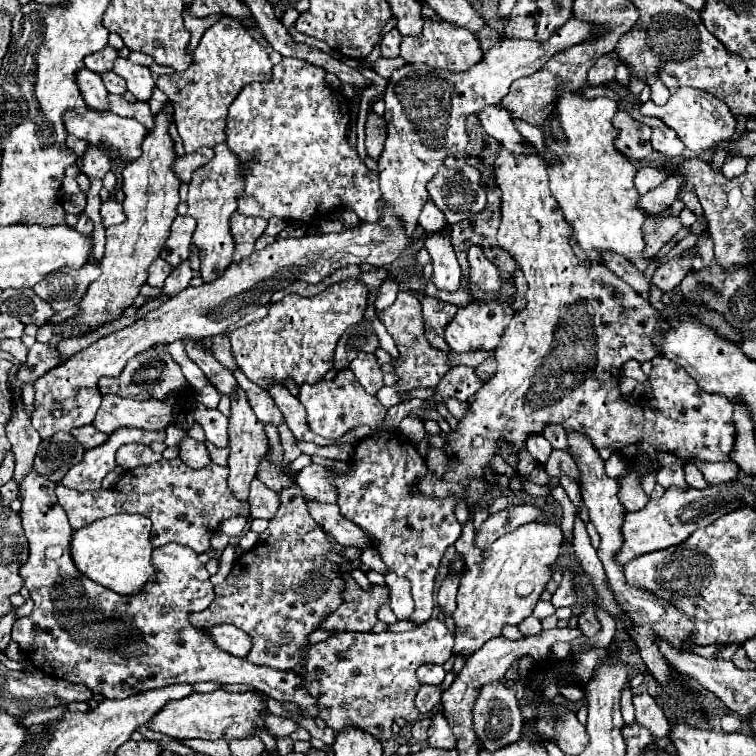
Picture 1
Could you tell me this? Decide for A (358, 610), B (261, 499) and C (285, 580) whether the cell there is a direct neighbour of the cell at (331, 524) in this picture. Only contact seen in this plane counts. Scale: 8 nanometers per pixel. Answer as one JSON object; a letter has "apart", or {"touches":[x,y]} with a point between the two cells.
{"A":"apart","B":"apart","C":{"touches":[320,525]}}

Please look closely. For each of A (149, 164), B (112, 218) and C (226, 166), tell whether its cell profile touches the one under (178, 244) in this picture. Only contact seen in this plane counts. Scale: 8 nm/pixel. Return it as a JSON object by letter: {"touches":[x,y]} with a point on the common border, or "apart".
{"A":{"touches":[168,235]},"B":"apart","C":{"touches":[195,225]}}

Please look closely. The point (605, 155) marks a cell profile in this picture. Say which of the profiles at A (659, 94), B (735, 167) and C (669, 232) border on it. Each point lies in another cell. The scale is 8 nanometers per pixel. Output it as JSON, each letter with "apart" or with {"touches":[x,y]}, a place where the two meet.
{"A":"apart","B":"apart","C":{"touches":[644,237]}}

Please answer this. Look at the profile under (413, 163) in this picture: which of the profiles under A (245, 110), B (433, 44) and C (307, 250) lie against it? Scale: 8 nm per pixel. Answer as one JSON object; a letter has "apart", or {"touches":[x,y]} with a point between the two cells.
{"A":{"touches":[381,193]},"B":{"touches":[445,68]},"C":{"touches":[402,224]}}

